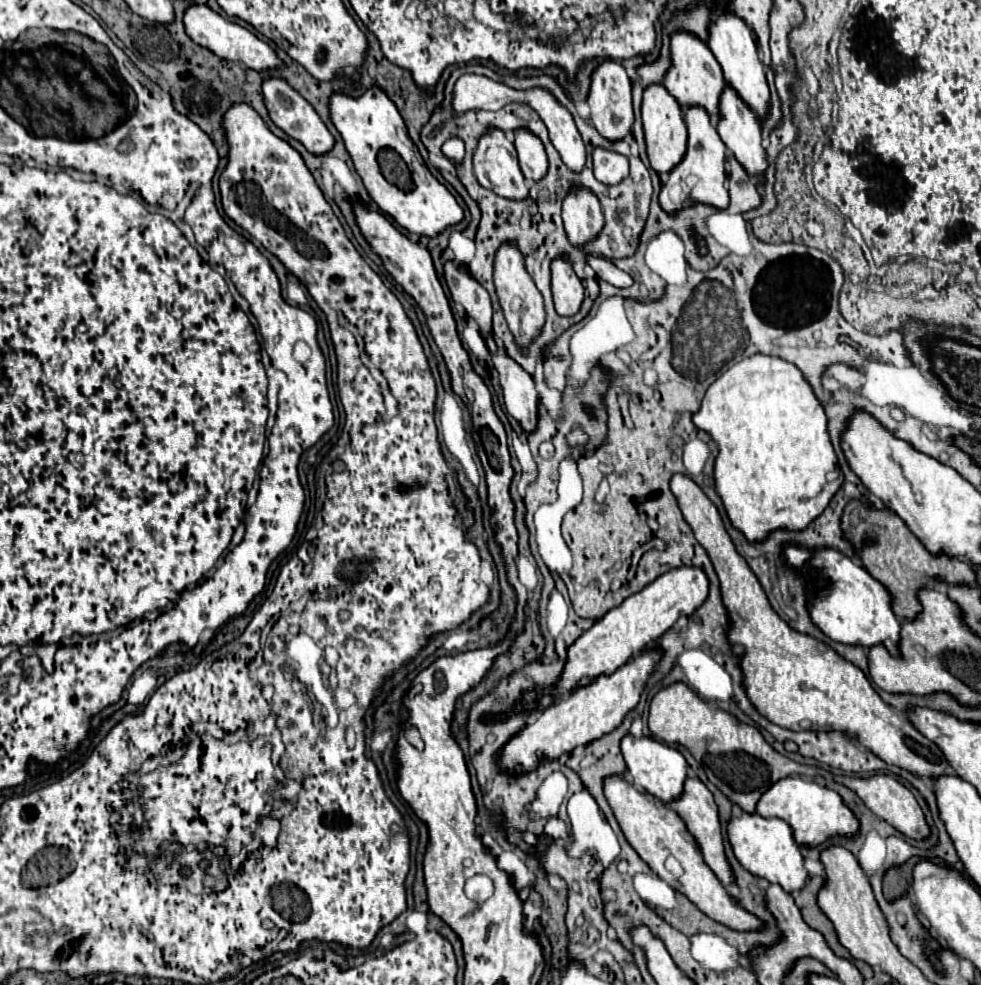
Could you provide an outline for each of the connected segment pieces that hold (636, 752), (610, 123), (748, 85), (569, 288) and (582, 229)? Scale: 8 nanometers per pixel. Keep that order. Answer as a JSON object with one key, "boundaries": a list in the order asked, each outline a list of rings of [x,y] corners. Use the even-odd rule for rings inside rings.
{"boundaries":[[[[626,736],[622,740],[622,754],[624,760],[628,764],[628,772],[632,776],[632,784],[638,790],[646,790],[648,794],[652,794],[654,798],[670,804],[674,800],[678,800],[684,792],[684,782],[688,776],[688,762],[686,758],[676,750],[666,746],[664,742],[654,742],[652,738],[634,738],[634,736]]],[[[606,60],[598,66],[598,70],[592,76],[588,106],[592,112],[592,120],[596,124],[596,130],[610,142],[624,140],[628,134],[632,134],[634,124],[634,110],[632,110],[632,86],[626,76],[624,66],[620,66],[614,60]]],[[[720,4],[718,12],[714,14],[714,20],[710,24],[708,46],[718,60],[728,86],[756,114],[756,118],[760,122],[764,122],[766,116],[768,116],[768,110],[770,110],[770,90],[768,90],[768,82],[766,82],[766,76],[764,76],[762,62],[760,62],[758,52],[756,52],[756,42],[754,42],[752,30],[738,16],[734,16],[728,8],[724,8]]],[[[564,258],[552,262],[552,298],[560,316],[578,314],[584,302],[584,286],[572,270],[572,264]]],[[[576,188],[564,198],[562,206],[564,230],[574,248],[596,240],[604,228],[604,214],[598,198],[586,188]]]]}

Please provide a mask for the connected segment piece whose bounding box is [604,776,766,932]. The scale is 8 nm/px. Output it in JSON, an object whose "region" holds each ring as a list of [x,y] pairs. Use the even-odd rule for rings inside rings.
{"region":[[[618,776],[606,778],[604,794],[606,794],[606,800],[620,824],[620,830],[626,836],[626,840],[638,852],[638,856],[652,868],[652,872],[656,872],[664,880],[670,880],[666,866],[664,866],[666,858],[674,856],[682,864],[684,874],[682,874],[682,880],[674,888],[678,892],[682,892],[684,896],[688,896],[688,900],[692,900],[708,918],[732,928],[732,930],[740,930],[740,932],[762,930],[766,926],[758,916],[754,916],[752,912],[748,912],[742,906],[732,902],[732,898],[726,892],[726,888],[722,886],[722,882],[704,862],[700,846],[694,840],[694,836],[688,832],[684,820],[672,808],[668,808],[668,806],[658,808],[656,802],[644,798],[642,792],[638,792],[630,782],[626,782],[624,778],[618,778]]]}

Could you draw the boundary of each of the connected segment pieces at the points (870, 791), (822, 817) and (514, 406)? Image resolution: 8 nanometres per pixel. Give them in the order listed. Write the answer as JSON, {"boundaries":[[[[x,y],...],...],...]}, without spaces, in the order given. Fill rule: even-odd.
{"boundaries":[[[[876,774],[876,776],[870,776],[870,778],[842,776],[840,782],[844,786],[848,786],[848,788],[852,788],[878,818],[882,818],[888,824],[892,824],[904,836],[908,836],[912,840],[918,840],[918,842],[926,840],[930,836],[930,826],[926,822],[926,816],[924,816],[920,804],[916,802],[914,794],[904,784],[900,784],[898,780],[894,780],[892,776],[886,776],[886,774]]],[[[796,776],[782,778],[770,790],[766,790],[766,794],[762,794],[758,802],[758,814],[764,818],[786,820],[794,830],[796,842],[810,848],[828,842],[832,836],[846,836],[854,840],[860,830],[858,816],[844,804],[838,792]]],[[[498,346],[496,356],[492,356],[492,364],[500,374],[508,414],[520,422],[526,434],[532,434],[538,426],[538,392],[532,376],[512,358],[506,358],[506,350],[502,350],[502,346]]]]}

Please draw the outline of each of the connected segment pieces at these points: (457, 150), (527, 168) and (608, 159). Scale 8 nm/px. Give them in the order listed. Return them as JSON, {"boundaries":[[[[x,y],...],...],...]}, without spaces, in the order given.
{"boundaries":[[[[450,138],[448,142],[444,142],[442,146],[442,152],[448,156],[448,158],[454,158],[454,160],[462,160],[464,158],[464,142],[460,138]]],[[[518,130],[516,150],[518,150],[524,178],[532,182],[542,180],[548,172],[548,158],[546,158],[542,142],[538,142],[538,138],[534,138],[534,134],[530,134],[528,130]]],[[[596,148],[594,154],[594,176],[598,182],[606,186],[620,184],[628,174],[628,158],[622,154],[614,154],[604,148]]]]}

